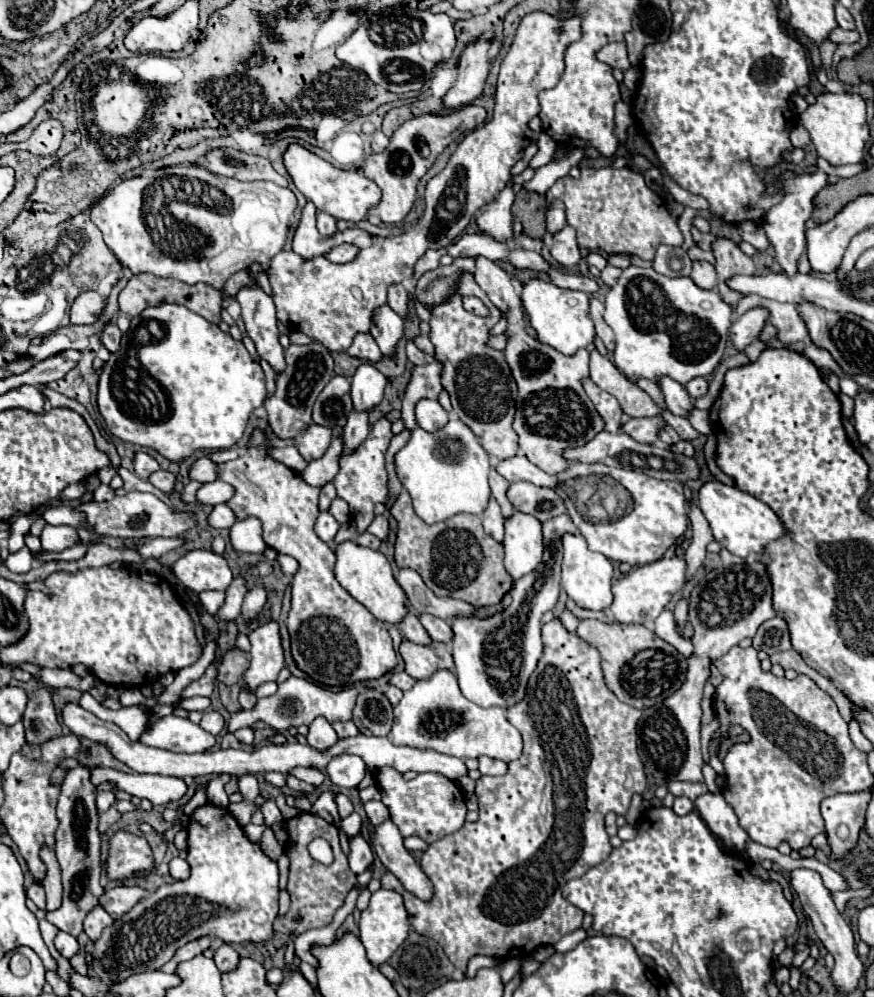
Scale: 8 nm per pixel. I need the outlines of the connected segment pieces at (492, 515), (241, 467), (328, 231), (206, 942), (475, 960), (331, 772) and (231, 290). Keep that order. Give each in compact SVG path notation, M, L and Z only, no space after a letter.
M496 499L488 501L488 507L484 511L484 529L490 537L494 537L498 543L502 543L504 539L504 517L500 511L500 505L496 503Z
M254 431L244 457L220 463L220 479L236 489L236 495L228 501L236 517L258 517L268 547L300 563L292 581L292 605L286 619L292 659L310 681L326 687L346 687L358 681L380 679L398 665L392 639L386 625L354 601L334 577L334 551L314 533L314 521L320 513L320 489L310 487L300 473L268 459L266 449L266 435Z
M318 213L318 231L322 237L332 237L336 233L336 219L328 213Z
M200 937L200 939L196 939L196 941L190 941L188 945L184 945L184 947L180 947L180 949L176 951L176 955L172 957L172 961L168 961L168 963L162 967L162 971L164 971L164 973L174 973L176 967L178 967L182 961L188 961L188 959L204 953L208 947L210 947L210 937Z
M476 955L476 957L472 957L470 963L468 963L466 975L468 975L468 977L474 977L474 975L478 973L478 969L482 969L482 967L496 967L496 959L494 959L494 957L486 957L486 955Z
M338 755L328 763L326 771L334 785L350 789L356 787L366 775L366 763L356 755Z
M238 271L238 273L234 273L234 275L226 281L226 285L222 287L222 293L224 293L226 297L236 297L236 293L238 293L242 287L260 287L260 285L258 285L256 279L250 277L248 271Z

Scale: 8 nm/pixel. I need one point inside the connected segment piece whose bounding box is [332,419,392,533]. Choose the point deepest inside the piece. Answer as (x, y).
(361, 482)

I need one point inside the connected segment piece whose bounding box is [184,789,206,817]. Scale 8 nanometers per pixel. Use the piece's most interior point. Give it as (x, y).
(199, 799)

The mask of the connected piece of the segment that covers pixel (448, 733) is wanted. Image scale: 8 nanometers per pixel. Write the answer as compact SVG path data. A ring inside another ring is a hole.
M438 671L426 681L418 681L404 693L402 701L394 707L394 723L390 731L394 745L412 745L418 749L434 749L438 753L468 757L492 757L500 761L514 761L522 755L522 737L506 719L502 707L480 707L466 699L458 689L452 671Z

